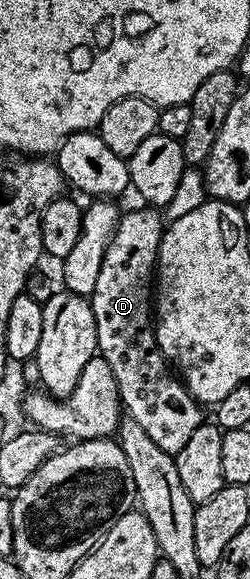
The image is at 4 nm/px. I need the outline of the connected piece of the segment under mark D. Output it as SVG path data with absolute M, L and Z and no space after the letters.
M138 207L142 208L136 209L135 212L123 211L119 215L116 230L110 234L110 241L104 250L104 262L100 262L100 278L96 278L96 290L88 299L92 314L96 318L98 352L106 359L108 366L112 366L112 374L116 374L118 396L122 399L125 415L140 422L148 438L152 438L152 442L156 442L160 450L176 454L184 446L184 442L188 442L188 438L192 438L192 434L204 423L204 408L190 395L186 385L175 375L166 357L156 347L152 323L152 285L156 280L164 220L154 213L157 211L149 207Z

